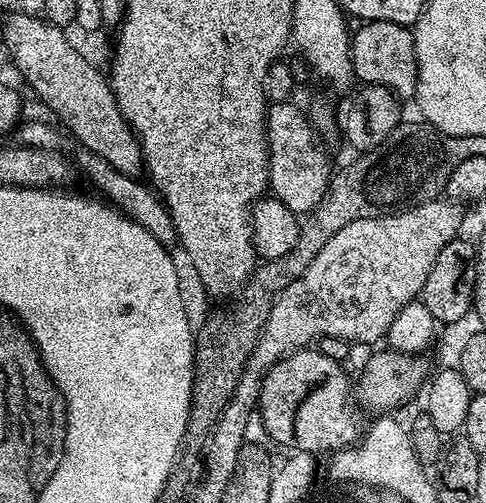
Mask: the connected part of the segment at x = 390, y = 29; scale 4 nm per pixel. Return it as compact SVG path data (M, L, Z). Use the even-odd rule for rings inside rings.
M374 20L357 25L351 35L352 44L352 74L360 77L361 83L369 86L381 86L390 93L395 94L401 100L412 100L416 96L416 85L418 84L418 64L414 56L414 36L409 27L402 24L394 24L390 20Z

